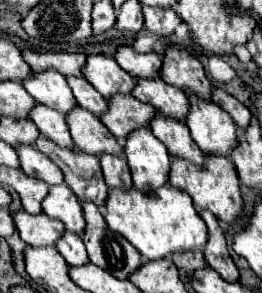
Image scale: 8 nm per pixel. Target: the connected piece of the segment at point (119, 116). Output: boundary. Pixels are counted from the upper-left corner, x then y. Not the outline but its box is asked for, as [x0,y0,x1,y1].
[100,93,156,137]

